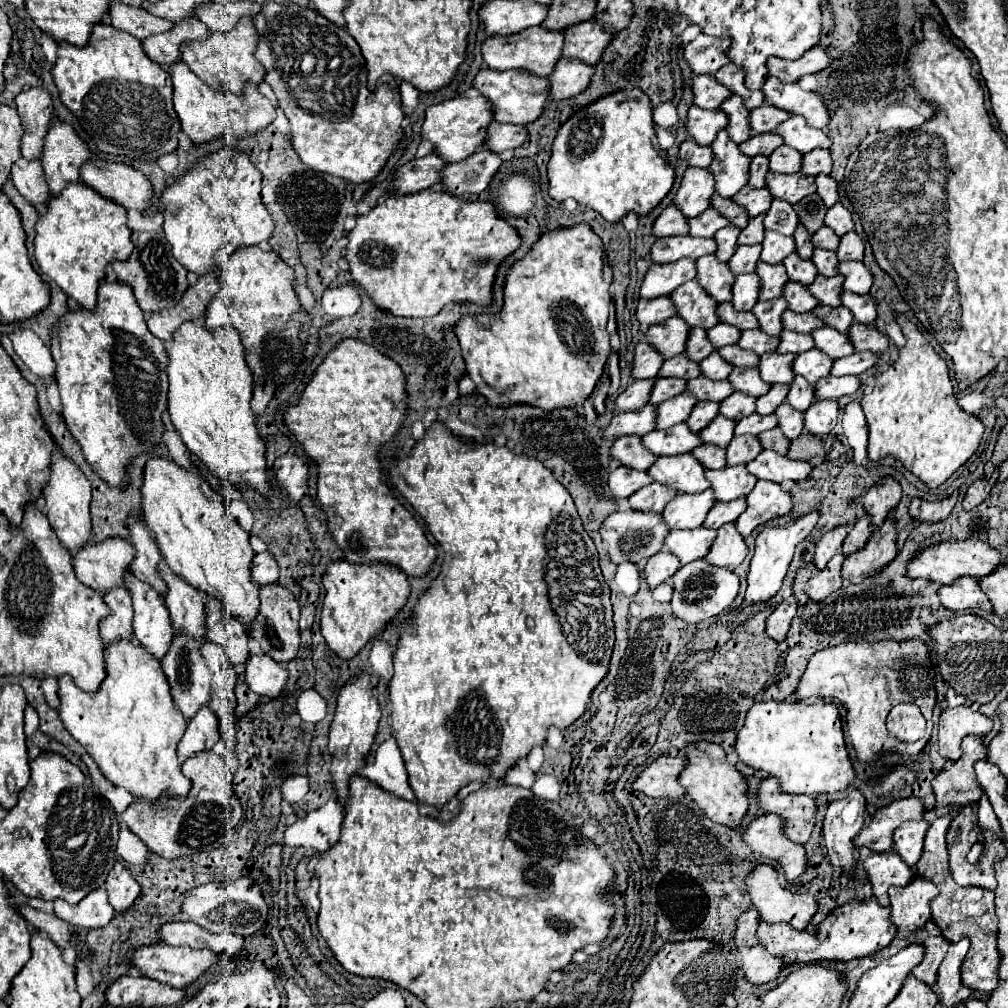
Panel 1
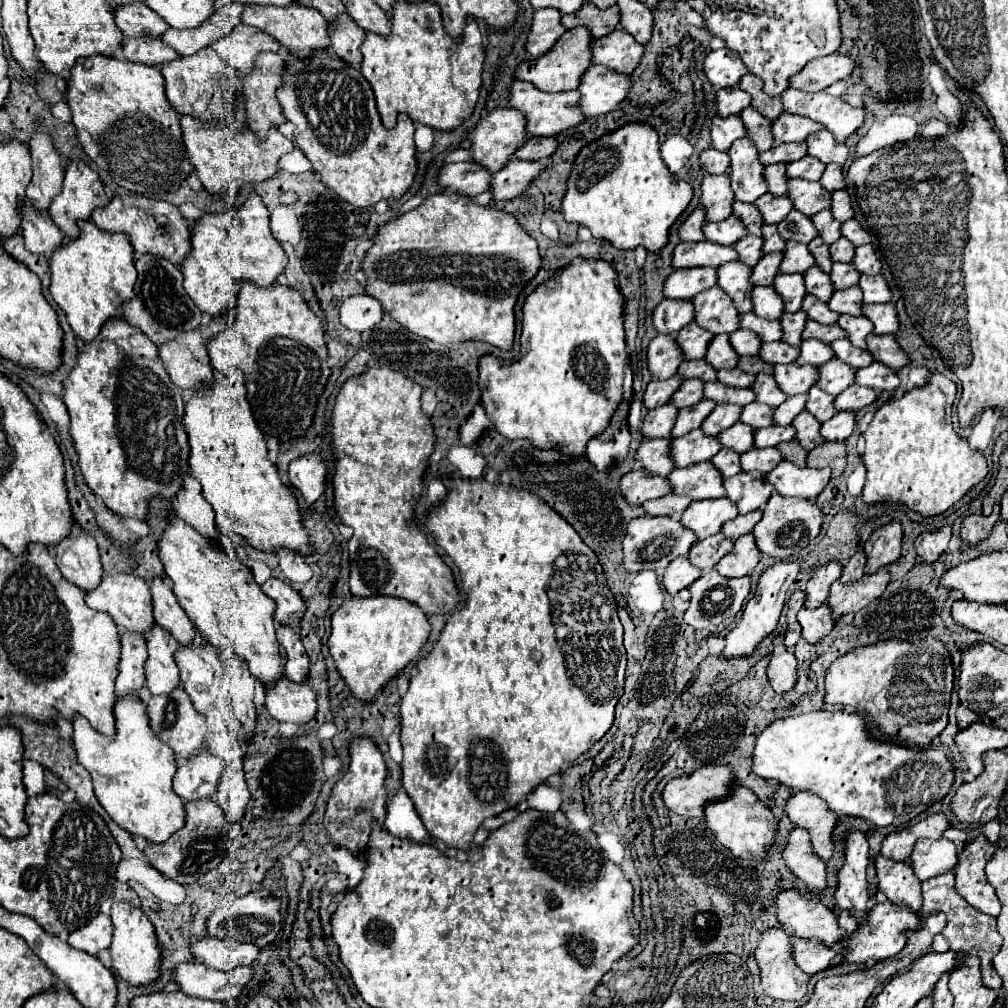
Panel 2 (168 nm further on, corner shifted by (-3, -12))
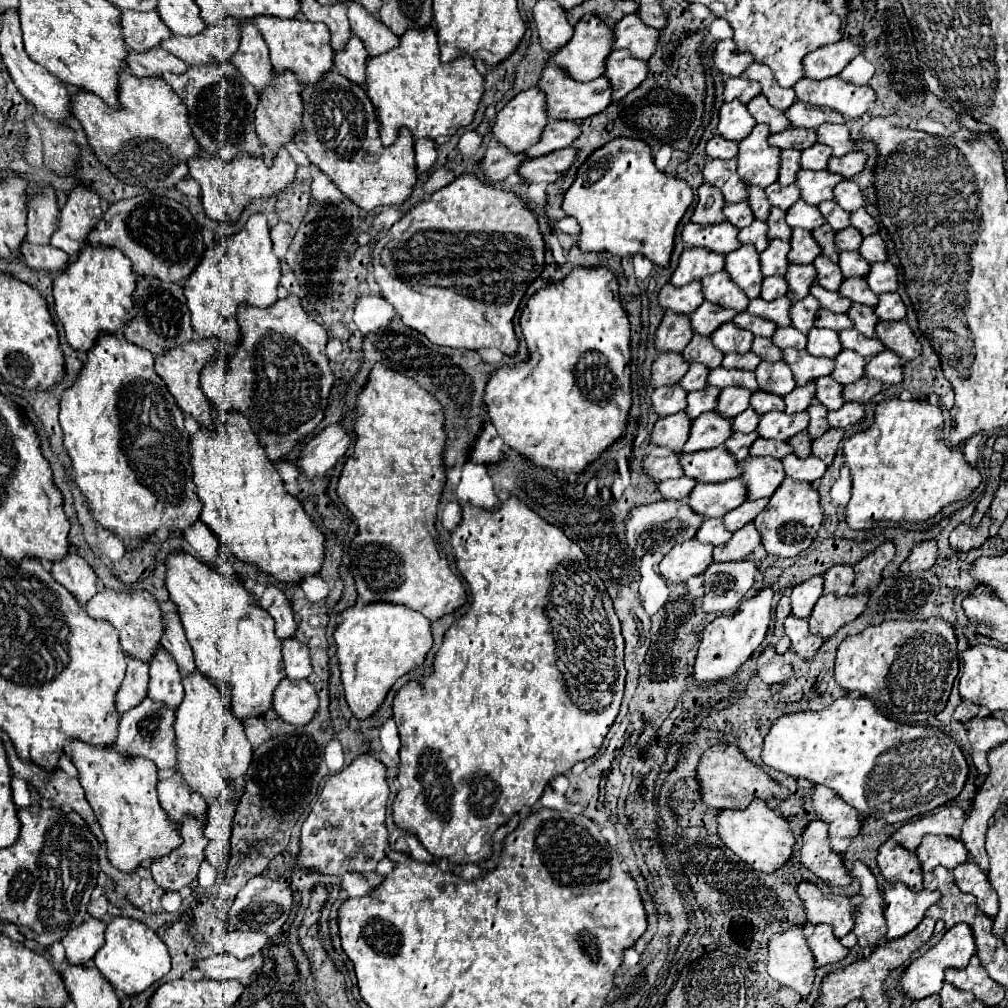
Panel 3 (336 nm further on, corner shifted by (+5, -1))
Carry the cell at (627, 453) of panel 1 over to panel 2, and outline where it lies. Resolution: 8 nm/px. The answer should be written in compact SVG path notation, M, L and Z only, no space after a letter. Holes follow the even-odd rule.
M668 438L644 440L636 452L636 462L656 476L668 476L668 472L676 468L672 456L668 456Z

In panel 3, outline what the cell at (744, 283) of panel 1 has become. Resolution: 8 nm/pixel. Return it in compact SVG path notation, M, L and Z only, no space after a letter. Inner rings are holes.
M764 277L760 297L766 301L774 301L778 297L784 297L786 291L788 291L788 285L786 285L784 277Z

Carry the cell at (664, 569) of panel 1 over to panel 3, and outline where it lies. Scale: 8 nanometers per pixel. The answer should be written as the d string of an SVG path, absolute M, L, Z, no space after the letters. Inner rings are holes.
M690 539L676 545L662 561L660 573L668 583L684 583L688 577L702 573L712 561L712 545Z

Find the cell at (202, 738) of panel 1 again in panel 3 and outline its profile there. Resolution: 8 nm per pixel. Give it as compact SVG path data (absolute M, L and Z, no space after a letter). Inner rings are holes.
M180 771L164 781L158 781L158 797L160 805L176 823L180 823L186 813L192 813L200 819L206 817L206 801L184 781Z

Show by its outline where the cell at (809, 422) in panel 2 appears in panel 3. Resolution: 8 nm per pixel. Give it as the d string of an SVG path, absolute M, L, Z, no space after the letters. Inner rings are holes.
M820 403L810 405L810 407L806 409L806 413L808 413L808 417L810 417L810 423L808 423L808 427L806 427L808 435L810 435L812 439L822 437L822 433L828 429L828 423L826 423L826 409L824 409L824 405L820 405Z

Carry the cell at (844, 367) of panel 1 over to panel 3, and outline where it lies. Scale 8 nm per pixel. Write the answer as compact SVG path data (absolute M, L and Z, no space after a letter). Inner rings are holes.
M886 349L886 351L874 355L866 363L864 375L868 379L878 379L884 385L896 385L902 381L902 365L904 365L904 361L900 357L896 357L896 353Z

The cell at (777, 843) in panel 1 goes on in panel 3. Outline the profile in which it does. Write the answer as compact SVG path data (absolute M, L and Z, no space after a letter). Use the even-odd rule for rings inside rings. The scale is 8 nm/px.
M810 821L804 827L800 863L816 873L828 887L850 883L850 875L842 865L842 855L834 853L828 845L828 829L824 829L822 821Z

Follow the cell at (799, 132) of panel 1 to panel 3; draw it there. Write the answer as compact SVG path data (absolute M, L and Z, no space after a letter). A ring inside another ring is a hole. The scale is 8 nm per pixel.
M824 123L816 129L816 135L818 135L818 143L822 145L828 145L832 149L832 155L844 155L844 153L850 153L850 151L856 151L852 139L850 139L850 133L848 133L848 127L846 125L832 125L832 123Z

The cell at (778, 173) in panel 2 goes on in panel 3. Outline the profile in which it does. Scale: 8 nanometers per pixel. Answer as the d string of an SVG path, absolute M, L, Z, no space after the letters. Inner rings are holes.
M782 149L780 151L780 173L778 173L778 183L782 187L794 183L794 177L800 169L800 151L796 149Z

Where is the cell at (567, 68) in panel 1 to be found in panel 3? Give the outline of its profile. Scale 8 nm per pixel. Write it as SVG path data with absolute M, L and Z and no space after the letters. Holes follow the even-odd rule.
M612 51L606 59L606 69L602 77L610 81L612 101L620 101L632 89L636 89L640 81L644 81L646 73L646 61L634 59L628 51Z

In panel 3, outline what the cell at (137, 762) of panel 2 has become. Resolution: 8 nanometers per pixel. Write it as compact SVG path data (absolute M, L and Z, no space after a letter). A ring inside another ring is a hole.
M80 739L70 741L70 755L78 767L86 799L106 835L108 859L114 867L120 871L134 871L138 865L148 867L152 859L170 853L180 845L180 827L168 817L156 795L158 767L154 761L120 753L116 745L96 747Z

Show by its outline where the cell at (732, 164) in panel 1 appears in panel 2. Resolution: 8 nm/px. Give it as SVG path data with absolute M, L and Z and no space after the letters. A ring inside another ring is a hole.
M746 136L736 140L728 150L728 156L732 160L730 176L736 200L756 202L768 192L768 184L764 184L764 164L760 164L758 150L754 148L752 140Z

